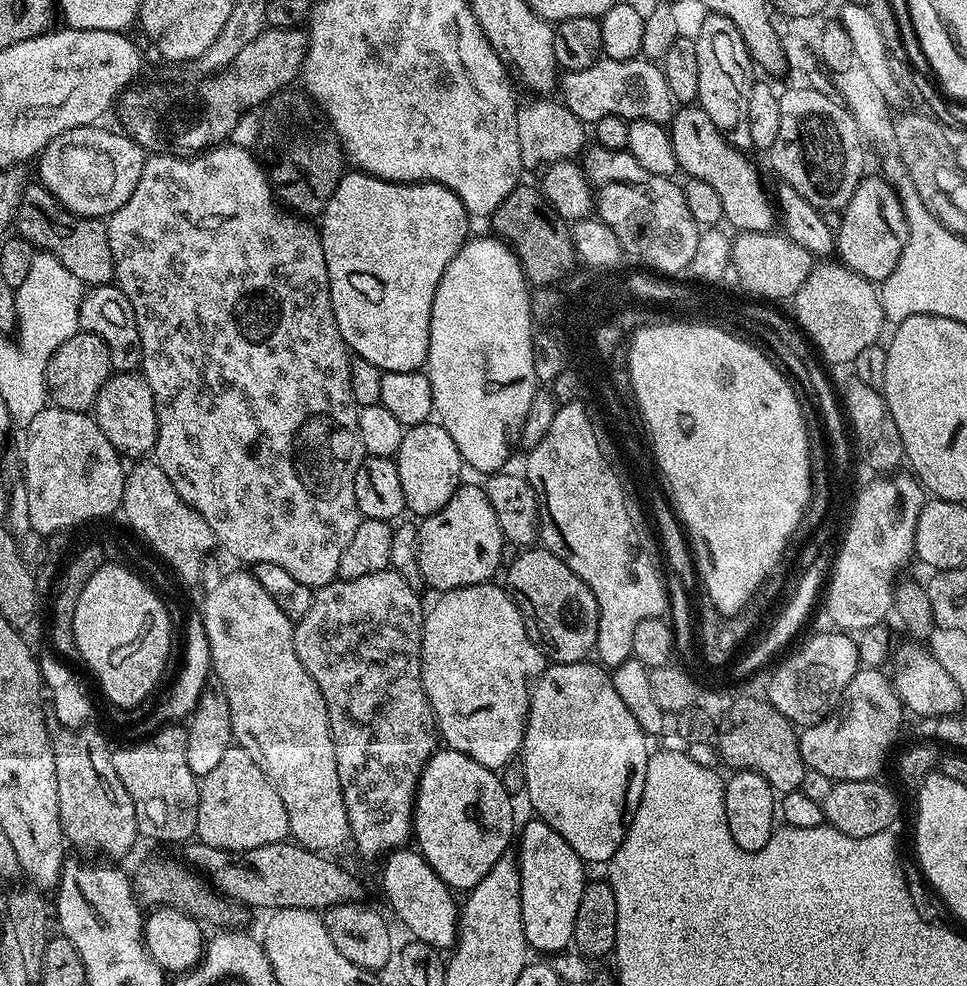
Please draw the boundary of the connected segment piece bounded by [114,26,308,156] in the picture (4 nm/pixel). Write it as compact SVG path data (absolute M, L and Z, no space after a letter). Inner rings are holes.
M265 27L263 32L254 38L254 42L246 45L246 50L234 58L211 78L193 79L193 84L143 84L137 82L125 92L120 93L120 99L114 112L120 115L119 127L125 136L144 148L145 153L161 156L195 156L231 137L232 130L248 108L259 109L268 103L277 92L285 91L292 79L301 75L304 66L304 55L308 49L307 35L300 28Z

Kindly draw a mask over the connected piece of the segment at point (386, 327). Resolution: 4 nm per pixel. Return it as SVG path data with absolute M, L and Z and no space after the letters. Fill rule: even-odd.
M359 170L345 171L341 176L330 202L326 205L318 220L318 231L322 250L326 254L326 270L330 278L330 302L334 310L334 318L338 322L338 330L344 343L359 359L374 362L381 372L414 372L423 369L428 363L428 347L430 346L430 314L434 306L434 294L438 290L438 282L465 240L469 239L468 220L470 214L462 206L458 194L454 194L441 184L395 184L393 180L383 180Z

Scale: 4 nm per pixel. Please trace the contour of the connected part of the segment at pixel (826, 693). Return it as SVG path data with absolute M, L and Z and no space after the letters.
M843 630L820 632L792 655L791 663L775 665L768 680L766 699L788 720L797 726L817 724L831 714L839 704L850 678L861 668L855 639Z

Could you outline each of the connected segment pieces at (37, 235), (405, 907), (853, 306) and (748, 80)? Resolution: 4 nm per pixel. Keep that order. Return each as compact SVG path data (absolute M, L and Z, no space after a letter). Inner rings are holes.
M39 182L29 183L24 189L20 199L20 209L24 212L23 230L28 237L42 244L42 252L49 252L74 278L78 278L85 286L95 286L98 284L110 284L116 279L116 263L110 254L110 238L108 237L108 225L103 219L94 216L79 216L70 210L66 210L59 202L44 189Z
M405 846L383 857L384 869L380 872L380 884L384 887L387 907L392 908L397 921L408 927L408 936L421 940L437 950L448 950L456 943L458 931L458 900L438 874L424 861L415 847Z
M820 262L809 271L806 282L796 292L790 301L790 307L796 311L796 320L800 323L799 331L810 341L811 347L823 359L828 359L832 364L851 365L861 350L866 346L877 343L881 339L880 331L886 327L884 311L880 305L880 294L877 285L860 276L854 270L850 270L839 262ZM830 306L834 306L834 312L830 312ZM830 320L852 320L860 322L860 332L848 332L848 330L834 330L830 332Z
M715 14L705 17L700 33L694 36L698 50L698 107L710 114L710 122L718 126L728 144L741 150L751 149L750 90L754 77L748 73L748 68L753 67L752 58L742 34L738 34L738 26L734 26L730 18Z

